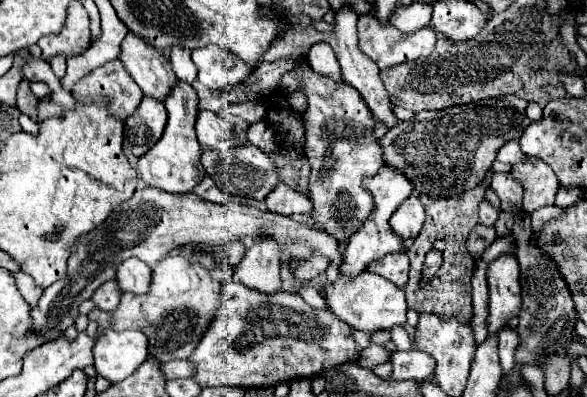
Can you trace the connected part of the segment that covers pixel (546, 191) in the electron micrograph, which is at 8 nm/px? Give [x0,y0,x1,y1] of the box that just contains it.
[510,156,560,214]

